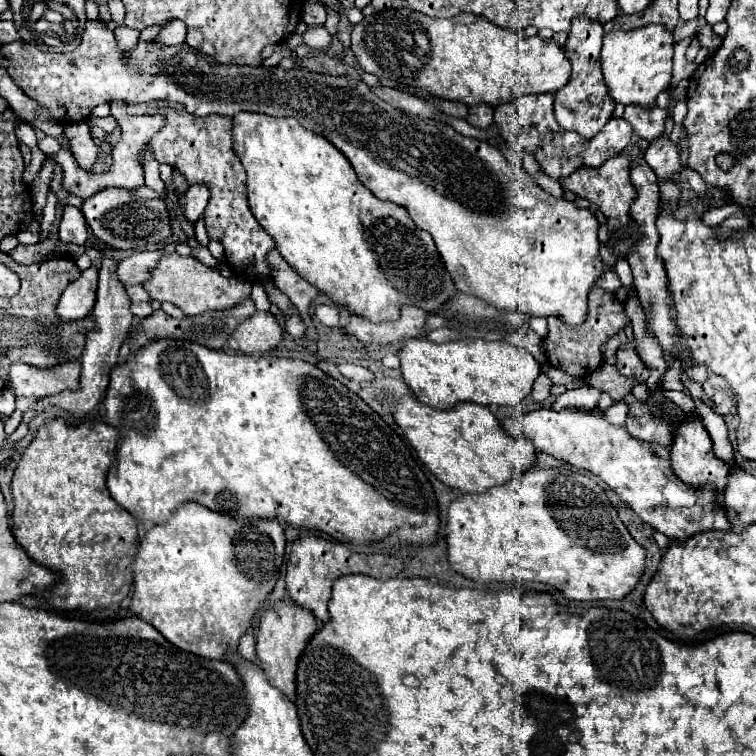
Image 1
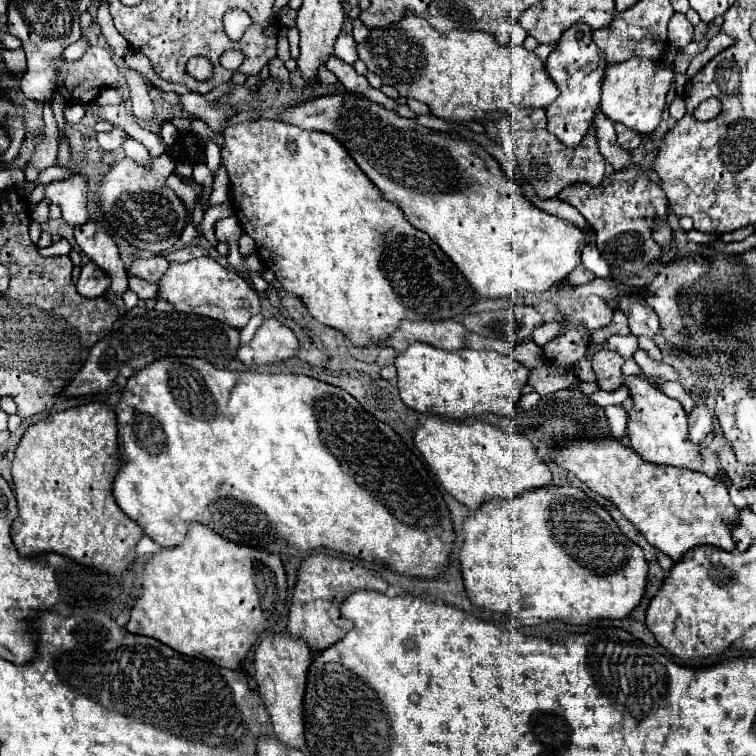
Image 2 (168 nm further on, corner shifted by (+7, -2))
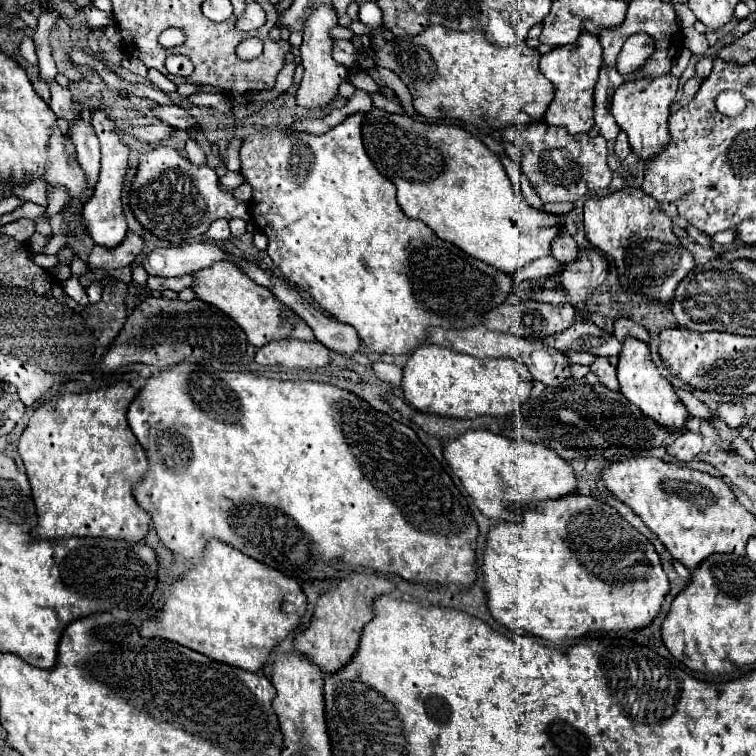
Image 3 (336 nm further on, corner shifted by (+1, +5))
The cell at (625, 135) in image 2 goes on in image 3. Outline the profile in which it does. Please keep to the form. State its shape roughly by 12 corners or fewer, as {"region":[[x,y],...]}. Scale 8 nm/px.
{"region":[[619,132],[615,140],[615,156],[625,160],[631,154],[627,134]]}

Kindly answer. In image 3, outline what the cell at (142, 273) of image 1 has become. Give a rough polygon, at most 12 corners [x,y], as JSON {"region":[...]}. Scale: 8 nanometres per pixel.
{"region":[[195,242],[155,248],[143,260],[151,276],[185,276],[217,260],[219,246]]}

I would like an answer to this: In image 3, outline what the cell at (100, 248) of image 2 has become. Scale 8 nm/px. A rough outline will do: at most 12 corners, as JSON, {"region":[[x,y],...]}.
{"region":[[101,110],[91,124],[101,142],[101,176],[83,204],[97,246],[125,240],[121,186],[129,146]]}

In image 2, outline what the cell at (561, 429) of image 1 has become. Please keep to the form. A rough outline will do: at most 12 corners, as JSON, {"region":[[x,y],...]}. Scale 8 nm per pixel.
{"region":[[617,439],[551,453],[655,549],[735,549],[727,489]]}

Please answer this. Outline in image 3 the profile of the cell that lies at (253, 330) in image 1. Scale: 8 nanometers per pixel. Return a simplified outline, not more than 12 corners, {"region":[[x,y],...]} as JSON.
{"region":[[273,340],[255,352],[257,364],[317,368],[329,362],[319,342]]}

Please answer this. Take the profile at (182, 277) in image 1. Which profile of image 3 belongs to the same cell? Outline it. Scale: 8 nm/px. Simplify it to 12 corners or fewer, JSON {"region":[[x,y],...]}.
{"region":[[219,260],[193,272],[191,290],[263,346],[293,336],[271,290]]}

